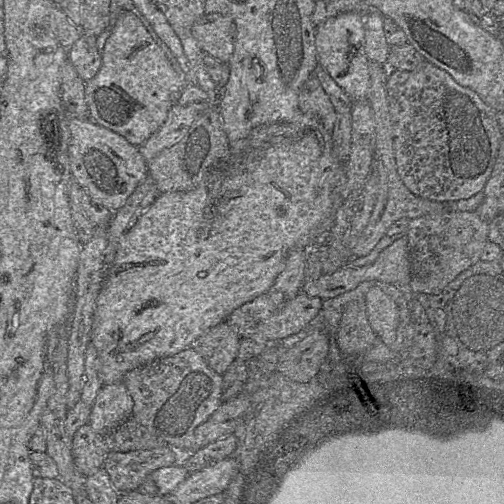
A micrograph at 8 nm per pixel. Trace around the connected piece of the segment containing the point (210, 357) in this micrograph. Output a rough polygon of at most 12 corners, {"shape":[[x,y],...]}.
{"shape":[[224,321],[190,348],[222,376],[237,358],[240,340]]}

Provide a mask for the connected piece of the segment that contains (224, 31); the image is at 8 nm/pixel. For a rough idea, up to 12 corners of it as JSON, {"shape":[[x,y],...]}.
{"shape":[[226,15],[202,16],[192,28],[205,54],[227,64],[236,26]]}

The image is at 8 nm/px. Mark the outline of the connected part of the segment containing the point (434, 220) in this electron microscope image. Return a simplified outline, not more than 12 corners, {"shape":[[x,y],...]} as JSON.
{"shape":[[476,211],[410,220],[413,291],[439,294],[479,261]]}

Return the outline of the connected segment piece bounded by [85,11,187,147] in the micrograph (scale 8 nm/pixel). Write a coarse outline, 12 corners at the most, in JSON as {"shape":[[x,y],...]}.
{"shape":[[122,12],[86,82],[89,118],[139,147],[186,85]]}

